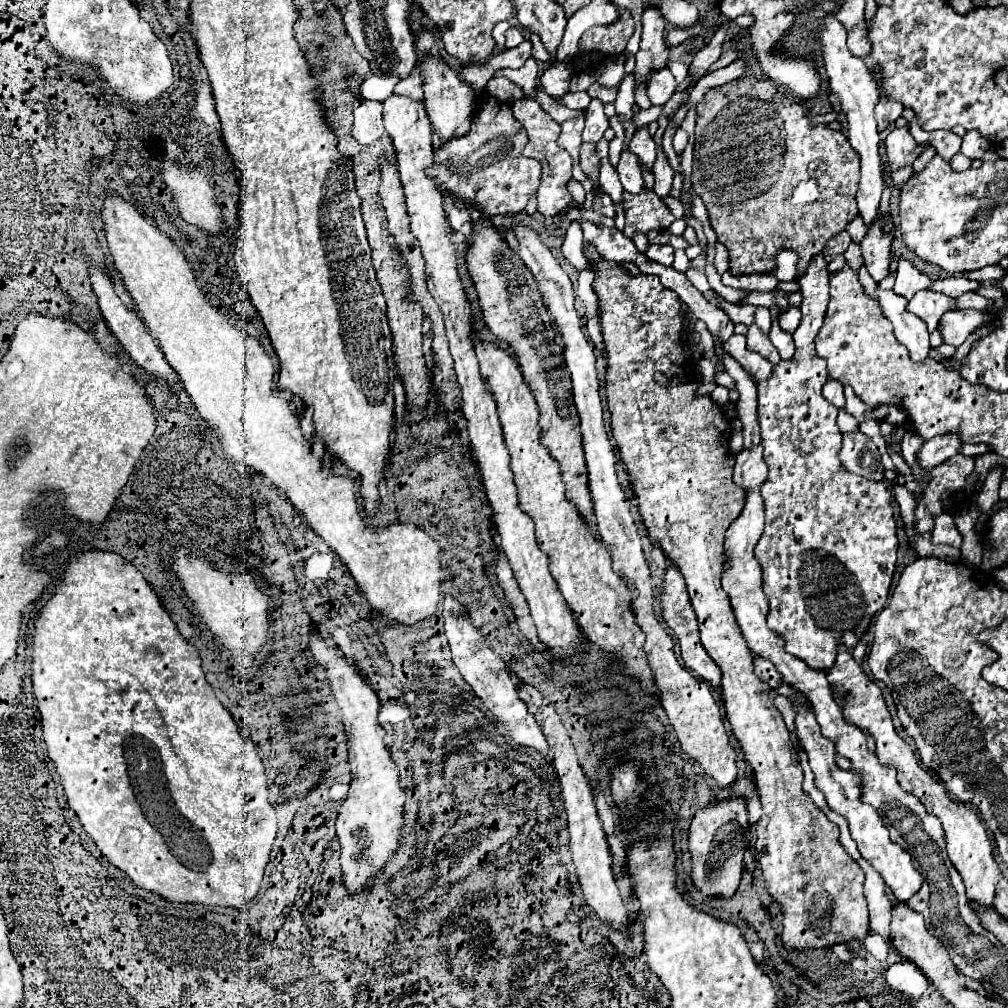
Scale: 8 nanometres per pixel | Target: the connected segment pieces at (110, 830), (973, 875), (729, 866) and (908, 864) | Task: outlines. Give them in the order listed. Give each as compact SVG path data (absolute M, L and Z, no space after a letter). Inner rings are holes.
M85 550L65 562L65 572L61 574L51 600L47 600L39 612L39 618L35 620L31 682L41 714L43 738L49 746L45 746L45 750L61 778L59 786L63 786L69 808L75 810L81 826L85 832L89 832L101 854L105 854L113 866L123 870L135 886L159 894L165 900L243 910L243 906L251 902L261 888L263 872L269 862L269 852L277 832L275 810L267 798L267 776L263 762L251 738L239 734L237 722L215 698L215 692L207 684L201 670L201 658L195 646L183 640L171 616L163 610L157 594L133 564L109 550Z
M839 646L837 662L831 670L827 670L827 680L831 682L833 690L841 690L843 694L851 696L851 698L845 698L843 716L847 722L855 724L857 728L861 728L863 732L869 732L875 738L879 762L885 766L893 766L897 770L897 780L899 780L901 788L911 792L911 794L917 794L917 798L921 798L921 802L925 804L927 812L941 820L941 826L943 826L945 838L947 838L949 860L957 868L957 872L961 874L961 878L965 882L967 898L981 908L993 908L995 888L1001 880L1001 870L993 858L991 842L989 842L989 836L987 836L987 830L985 830L981 818L967 804L951 800L947 790L945 790L945 784L941 780L937 780L931 772L927 772L925 768L919 766L917 756L913 754L909 744L905 740L901 740L895 732L893 722L891 722L891 714L885 706L885 700L881 696L879 686L875 682L871 682L871 678L853 660L851 652L845 646Z
M743 798L715 802L699 810L689 828L691 880L705 898L731 898L741 882L743 854L747 850L747 804Z
M795 704L793 708L797 710L797 736L799 736L803 748L809 756L809 764L811 764L811 770L815 774L815 786L821 792L825 792L829 808L847 818L851 838L857 842L857 848L859 848L861 856L883 876L885 884L893 890L897 900L899 902L909 900L913 894L917 894L921 890L925 878L913 866L911 856L905 854L905 850L901 850L901 846L889 842L889 830L885 830L877 810L873 810L873 806L861 802L861 782L857 782L857 774L853 774L851 770L845 772L835 764L835 746L833 746L831 740L823 738L813 710L805 708L805 706L799 706L799 704Z

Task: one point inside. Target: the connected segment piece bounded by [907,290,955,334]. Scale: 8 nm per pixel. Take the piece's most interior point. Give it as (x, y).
(930, 306)

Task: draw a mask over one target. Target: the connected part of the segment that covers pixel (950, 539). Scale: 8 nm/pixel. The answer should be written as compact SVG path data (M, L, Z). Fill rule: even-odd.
M941 514L935 518L933 526L933 542L937 544L951 544L951 546L961 546L961 534L955 528L953 516L951 514Z

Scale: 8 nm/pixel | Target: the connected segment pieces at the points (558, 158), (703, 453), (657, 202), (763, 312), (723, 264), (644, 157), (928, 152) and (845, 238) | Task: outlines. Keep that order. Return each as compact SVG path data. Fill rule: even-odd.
M523 98L523 100L517 100L517 102L513 102L513 114L515 114L515 118L523 124L523 128L527 130L527 134L529 134L529 144L525 146L525 156L527 158L535 158L535 160L539 160L539 164L541 164L541 168L543 168L543 178L541 178L541 186L539 186L539 190L537 190L537 210L539 210L539 214L543 214L545 218L553 218L553 216L557 216L559 212L563 212L569 204L571 204L571 200L573 200L573 196L569 194L569 190L567 190L567 184L569 184L569 180L573 178L573 174L571 174L571 170L573 170L573 160L571 160L571 156L557 144L557 138L559 138L559 132L561 132L561 128L559 128L559 124L547 114L547 112L543 112L543 108L535 102L535 100L531 100L531 98Z
M585 244L583 252L595 272L593 290L599 302L601 332L607 352L607 402L611 410L613 438L619 448L621 460L627 466L627 476L633 494L637 498L643 524L651 540L683 574L693 610L699 618L703 648L721 668L723 674L721 694L723 694L727 718L731 722L735 738L741 744L745 760L753 768L757 794L761 798L763 816L757 822L755 858L763 870L767 892L781 906L783 912L781 942L791 952L825 950L825 948L833 948L835 944L847 944L849 940L863 944L865 936L871 930L867 900L863 894L863 880L865 880L863 870L855 860L847 856L847 852L839 844L837 824L827 820L827 816L813 804L809 794L803 792L801 788L803 770L799 764L797 750L791 742L789 730L783 722L781 712L773 704L773 696L769 694L771 686L753 674L755 656L749 650L735 622L729 596L721 588L721 572L727 560L723 548L725 532L731 526L731 522L741 514L747 496L747 492L733 482L735 456L729 452L729 436L733 424L723 412L723 408L715 404L709 394L705 396L695 394L701 382L695 378L695 364L691 354L683 350L687 346L689 330L683 324L683 314L681 314L683 302L677 298L677 294L665 288L657 276L645 276L645 274L633 276L617 262L603 260L601 254L591 244ZM655 372L661 372L671 382L665 386L657 384ZM641 440L651 440L651 442L647 442L647 446L641 450ZM697 440L707 440L707 446L699 444Z
M643 190L637 196L623 192L623 208L626 217L623 235L627 238L637 230L667 230L675 220L667 204L653 190Z
M757 306L757 310L755 312L755 324L758 325L766 334L769 333L772 320L771 314L767 308Z
M715 244L715 260L713 260L713 264L715 264L715 268L717 268L717 272L719 274L723 274L727 268L729 268L729 260L727 260L727 250L725 250L725 246L723 244Z
M647 126L639 128L631 140L631 152L637 154L637 158L647 166L649 172L653 172L653 164L657 160L657 146L653 142L653 136L649 134Z
M931 146L926 149L913 163L913 171L914 173L919 173L925 166L929 163L929 160L935 156L936 150Z
M839 232L839 234L835 234L835 236L825 244L825 248L823 248L825 260L831 262L835 256L845 254L845 250L847 250L849 244L851 244L851 236L849 236L847 232Z

